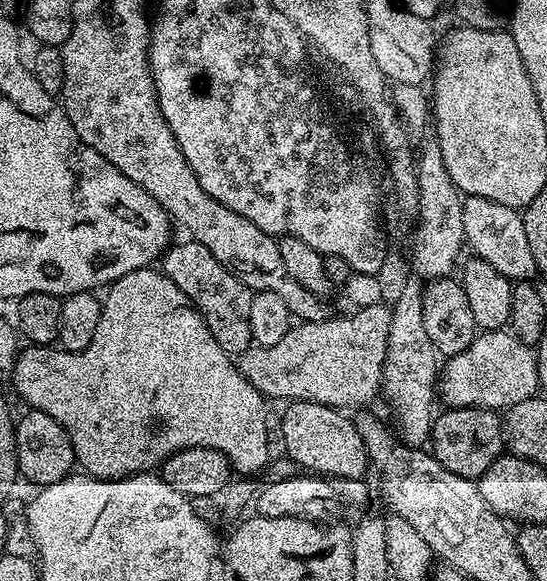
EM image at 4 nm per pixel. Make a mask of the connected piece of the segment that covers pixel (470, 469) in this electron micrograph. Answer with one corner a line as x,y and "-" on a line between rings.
458,406
443,411
433,419
430,428
428,446
434,459
448,468
448,472
456,472
456,476
471,480
481,478
483,472
504,453
503,419
495,411
481,410
478,406

